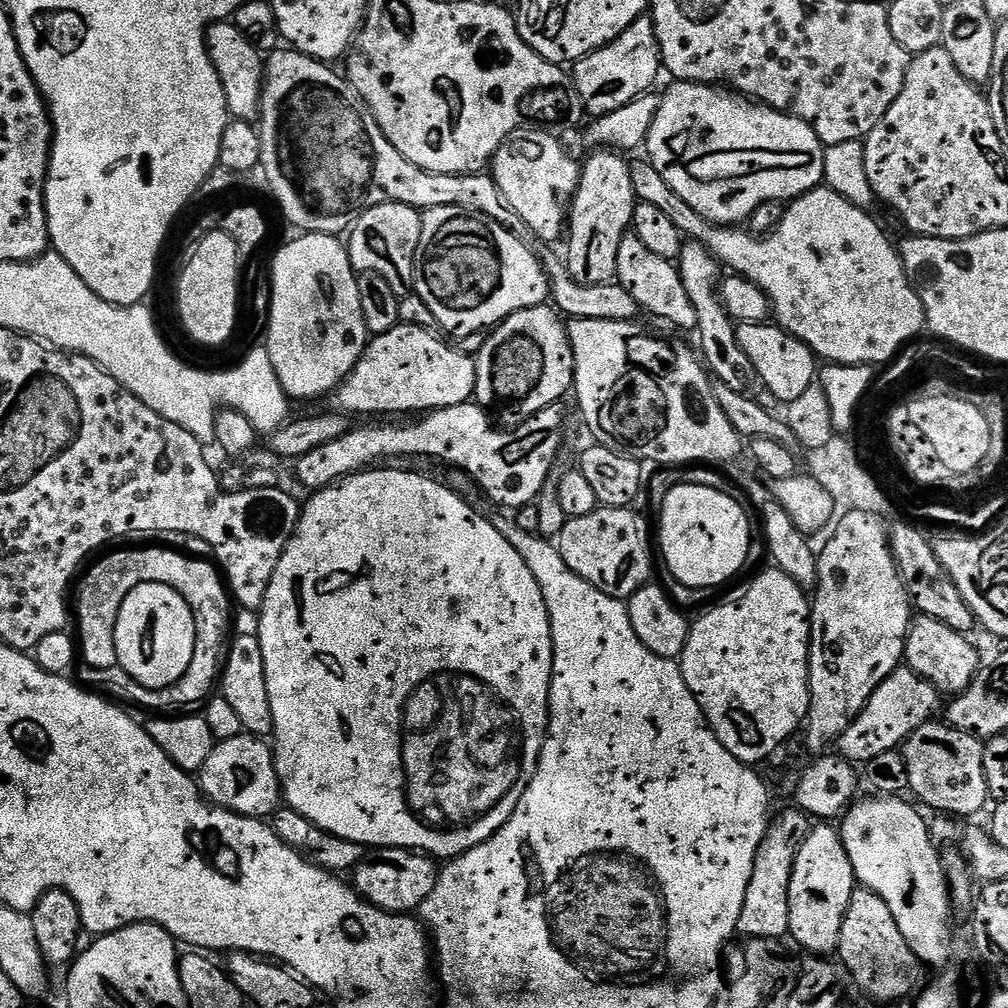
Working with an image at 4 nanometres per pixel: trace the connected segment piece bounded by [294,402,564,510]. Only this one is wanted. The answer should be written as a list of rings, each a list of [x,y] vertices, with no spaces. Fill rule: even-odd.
[[[475,402],[437,408],[435,412],[413,419],[416,420],[413,424],[376,422],[380,424],[373,428],[355,427],[338,438],[338,442],[326,442],[326,446],[310,450],[310,454],[295,461],[294,468],[297,478],[308,490],[319,490],[345,476],[371,469],[377,462],[395,461],[392,460],[395,456],[429,456],[464,471],[477,489],[484,488],[494,503],[504,507],[501,509],[515,510],[533,503],[549,483],[551,476],[548,475],[556,464],[556,455],[564,440],[562,409],[560,406],[547,408],[531,416],[525,424],[501,430],[490,419],[489,413]]]

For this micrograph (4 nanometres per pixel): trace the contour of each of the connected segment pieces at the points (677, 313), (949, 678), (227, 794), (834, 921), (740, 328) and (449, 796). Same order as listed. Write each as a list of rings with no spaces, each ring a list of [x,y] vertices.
[[[626,234],[618,246],[618,266],[615,283],[621,284],[634,298],[637,309],[649,312],[652,316],[661,316],[668,324],[676,328],[695,329],[696,315],[694,302],[690,302],[690,294],[686,294],[686,286],[682,286],[679,267],[666,258],[658,258],[634,234]]]
[[[929,616],[913,619],[908,629],[908,639],[904,641],[904,660],[907,667],[923,678],[929,680],[941,694],[959,694],[967,690],[982,666],[982,659],[976,653],[974,645],[963,632],[956,632],[950,626],[938,622]]]
[[[241,734],[234,738],[217,740],[210,750],[210,758],[198,773],[200,791],[217,808],[229,808],[243,816],[272,818],[282,807],[280,779],[276,773],[276,757],[258,736]]]
[[[817,823],[794,858],[788,895],[790,914],[787,935],[793,936],[797,946],[805,948],[813,957],[831,957],[839,949],[842,922],[857,890],[854,868],[850,866],[839,831],[831,823]]]
[[[765,322],[763,324],[736,324],[736,337],[738,346],[742,346],[742,354],[750,358],[750,366],[754,366],[756,379],[776,400],[781,400],[784,406],[794,402],[794,398],[802,398],[806,390],[810,390],[812,384],[818,380],[818,357],[806,342],[802,342],[797,336],[792,336],[788,331],[775,322]]]
[[[465,679],[464,684],[436,684],[440,682],[429,682],[420,684],[414,690],[414,694],[404,705],[404,715],[402,717],[402,758],[404,759],[404,782],[408,794],[408,807],[424,821],[425,824],[434,828],[450,828],[453,826],[464,826],[473,818],[482,816],[489,812],[491,808],[497,807],[500,800],[516,784],[516,779],[522,776],[522,760],[518,755],[518,740],[514,735],[514,720],[507,708],[501,704],[500,700],[481,680]]]

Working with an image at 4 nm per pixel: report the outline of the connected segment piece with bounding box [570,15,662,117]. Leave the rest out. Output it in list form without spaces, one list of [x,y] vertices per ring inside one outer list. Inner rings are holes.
[[[643,15],[604,48],[575,61],[570,76],[579,103],[581,100],[592,111],[591,115],[597,117],[605,116],[607,112],[626,106],[626,102],[645,95],[651,89],[648,87],[655,82],[656,75],[661,75],[661,72],[660,47],[656,42],[651,19]]]

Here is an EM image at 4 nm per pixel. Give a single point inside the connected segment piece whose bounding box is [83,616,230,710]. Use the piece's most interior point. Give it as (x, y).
(196, 686)

